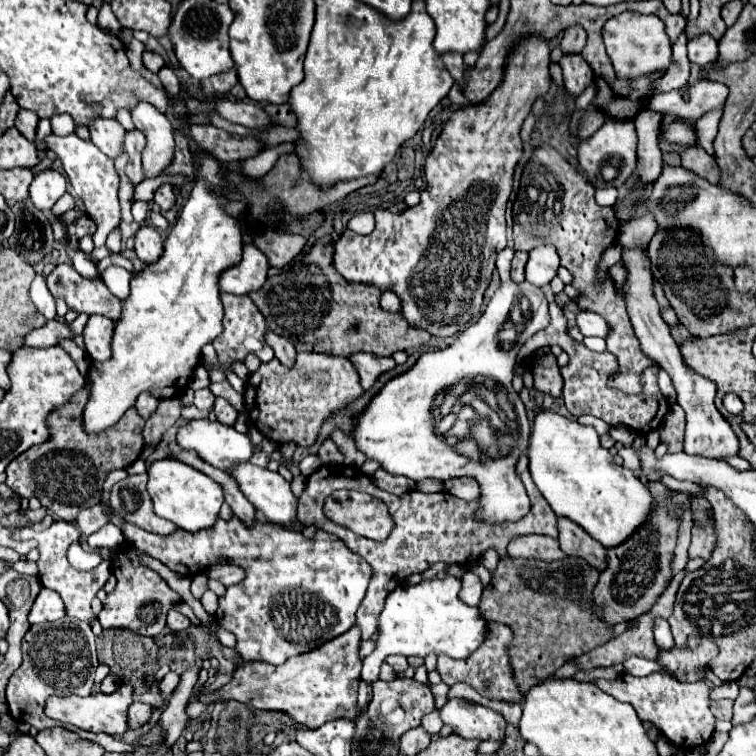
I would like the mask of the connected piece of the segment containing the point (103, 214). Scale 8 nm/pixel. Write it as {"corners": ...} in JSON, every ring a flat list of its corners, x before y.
{"corners":[[74,133,66,135,66,137,48,135,46,143,60,157,64,173,68,175,76,195,84,203,84,211,98,225,98,229,92,235,92,239,94,239,96,247,102,247,106,237,108,237,108,233,114,231,118,227,118,223,120,223,120,205,118,205,120,175,118,175,118,171,114,167,114,161,110,161,110,157,106,157,106,153,102,153,92,141,84,141,78,135,74,135]]}

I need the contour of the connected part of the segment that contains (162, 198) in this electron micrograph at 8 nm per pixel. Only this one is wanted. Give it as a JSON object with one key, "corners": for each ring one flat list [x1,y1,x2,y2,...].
{"corners":[[164,183,156,189,154,193,154,203,158,203,162,207,162,211,170,209,174,205,174,193,172,193,172,185,170,183]]}

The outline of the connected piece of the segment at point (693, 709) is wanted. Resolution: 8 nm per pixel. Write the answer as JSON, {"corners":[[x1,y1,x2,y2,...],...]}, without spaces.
{"corners":[[650,673,646,677,620,675,612,681,596,679,594,681,604,693,616,697,618,701,630,703,642,721,650,721,674,747,688,751,700,745,706,745,714,731,714,715,708,707,710,687,702,681,698,683,680,683,660,673]]}

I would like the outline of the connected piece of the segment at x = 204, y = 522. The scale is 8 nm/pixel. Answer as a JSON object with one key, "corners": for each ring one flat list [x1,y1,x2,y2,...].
{"corners":[[176,459,154,461,148,467,146,489,152,497,156,515,176,523,180,529,190,531,190,533,214,525,220,505,224,503,223,489,220,484,212,481,210,477,206,477,204,473,196,471,194,467,190,467,182,461,176,461]]}

